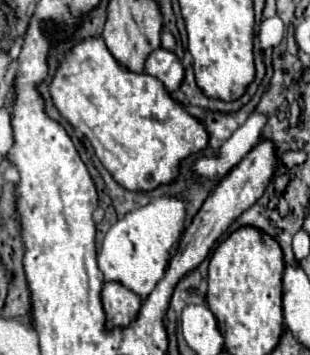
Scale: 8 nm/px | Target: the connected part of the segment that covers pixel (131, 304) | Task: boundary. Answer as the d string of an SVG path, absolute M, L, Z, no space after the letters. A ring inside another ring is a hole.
M108 281L102 287L102 305L106 311L106 327L126 327L138 315L142 299L124 285Z

